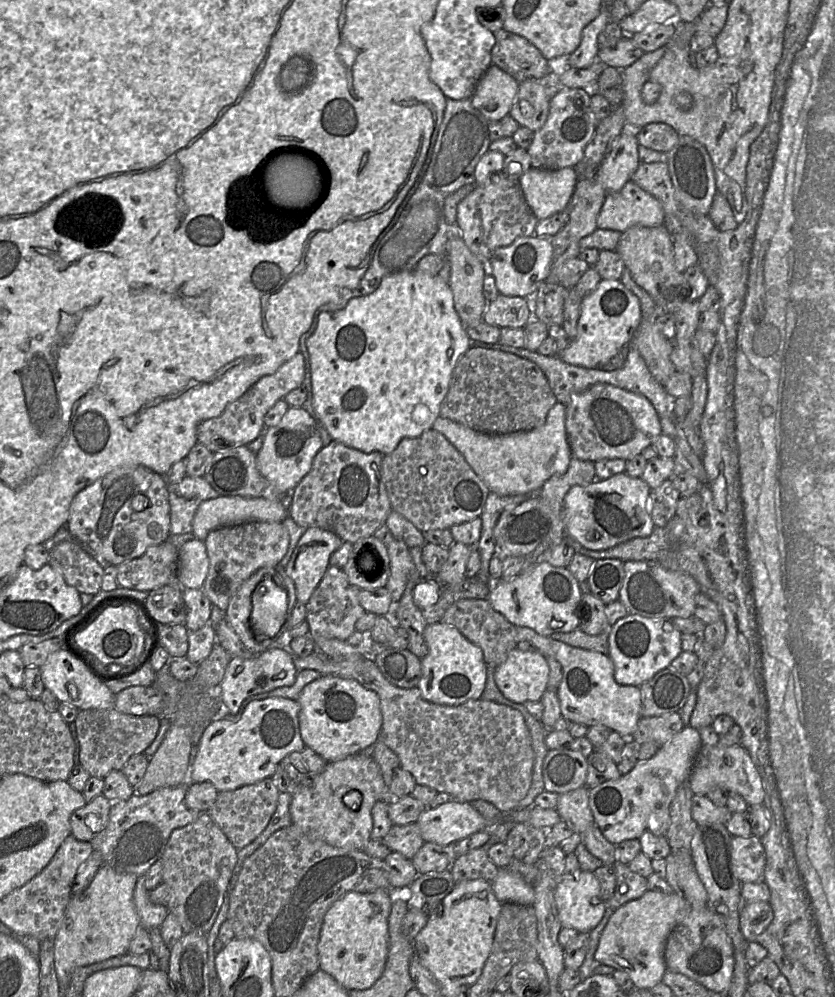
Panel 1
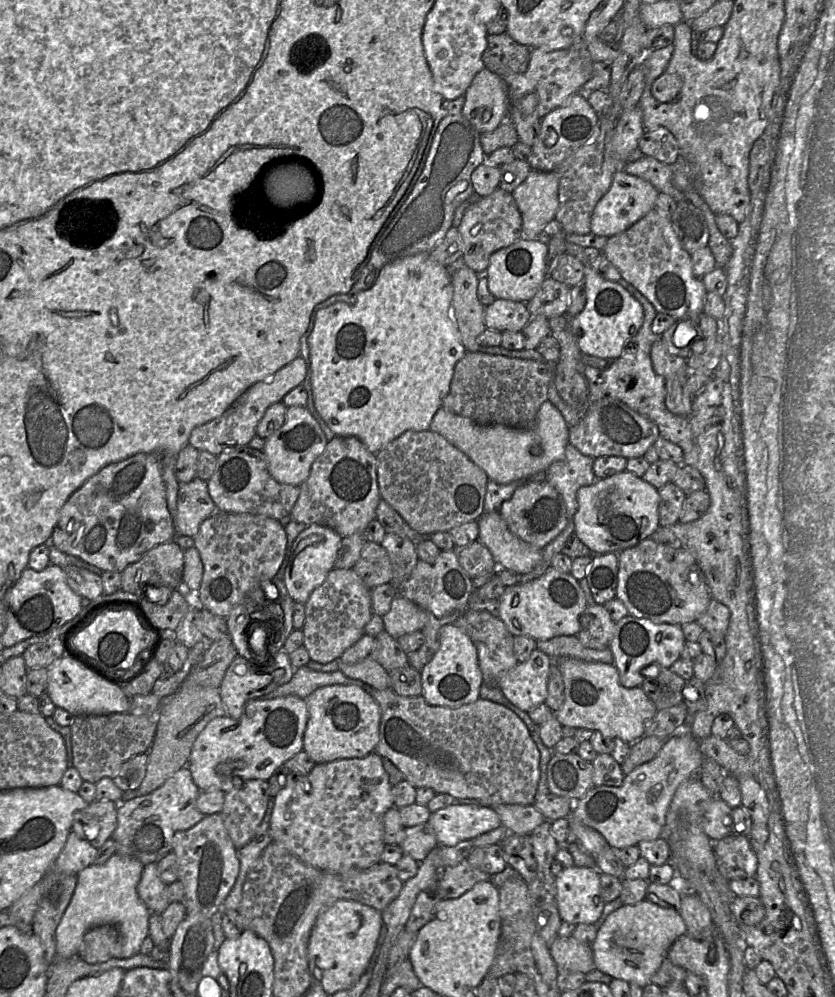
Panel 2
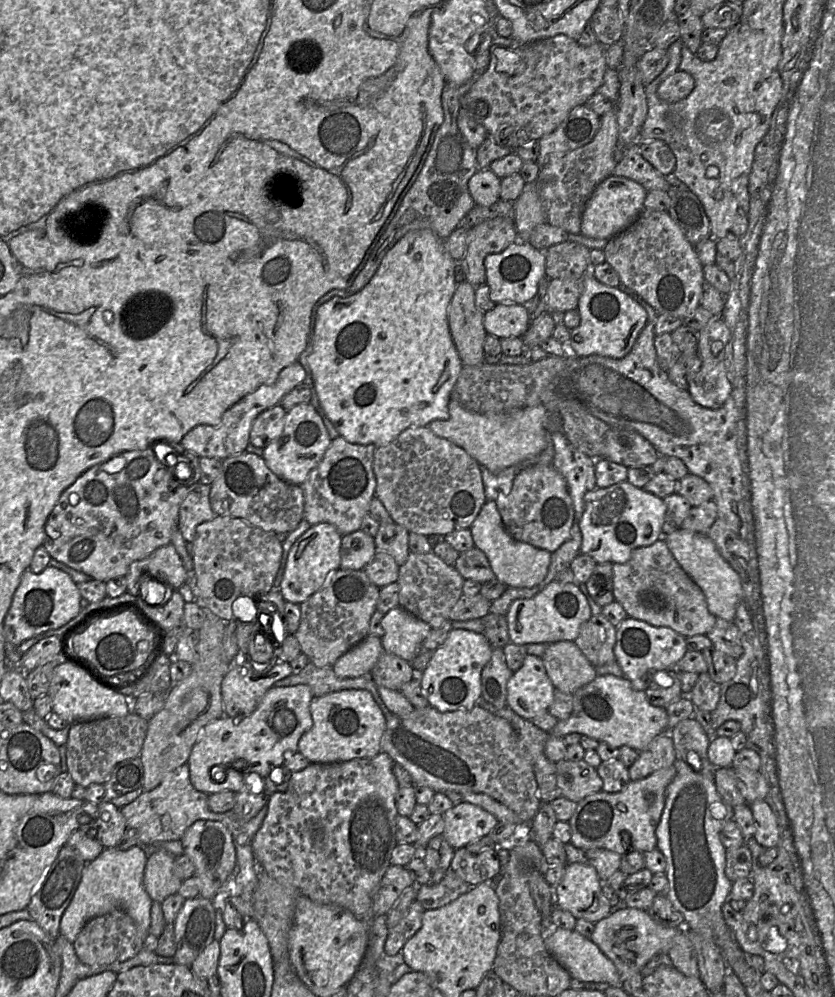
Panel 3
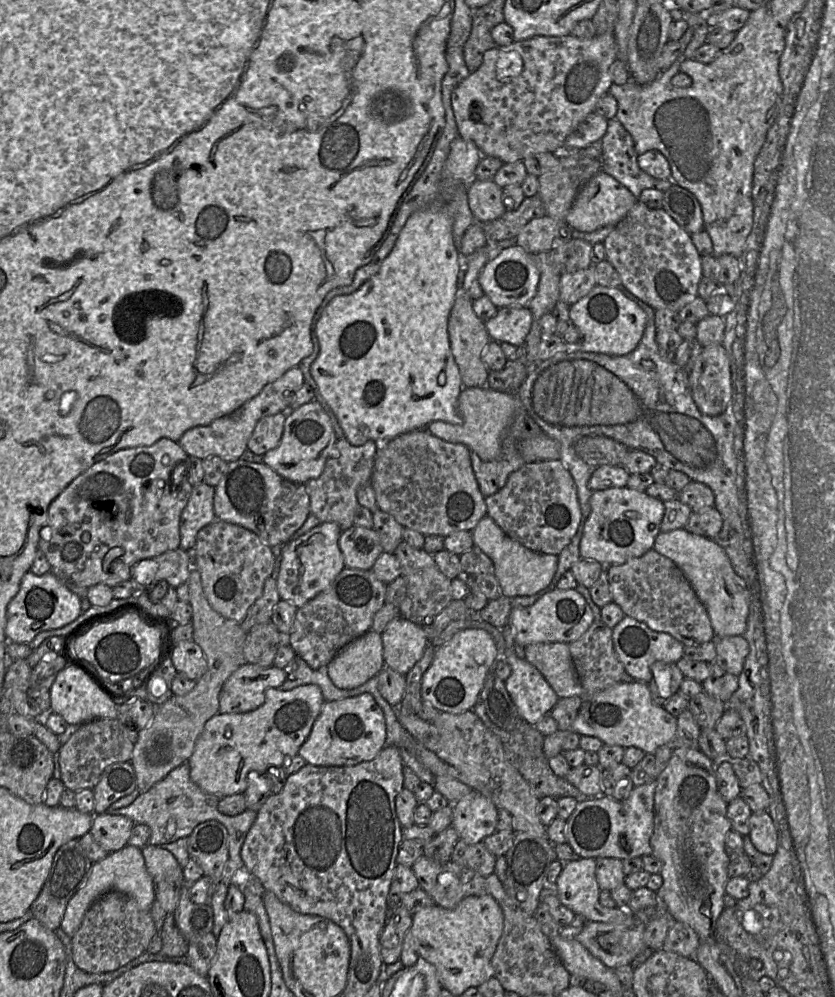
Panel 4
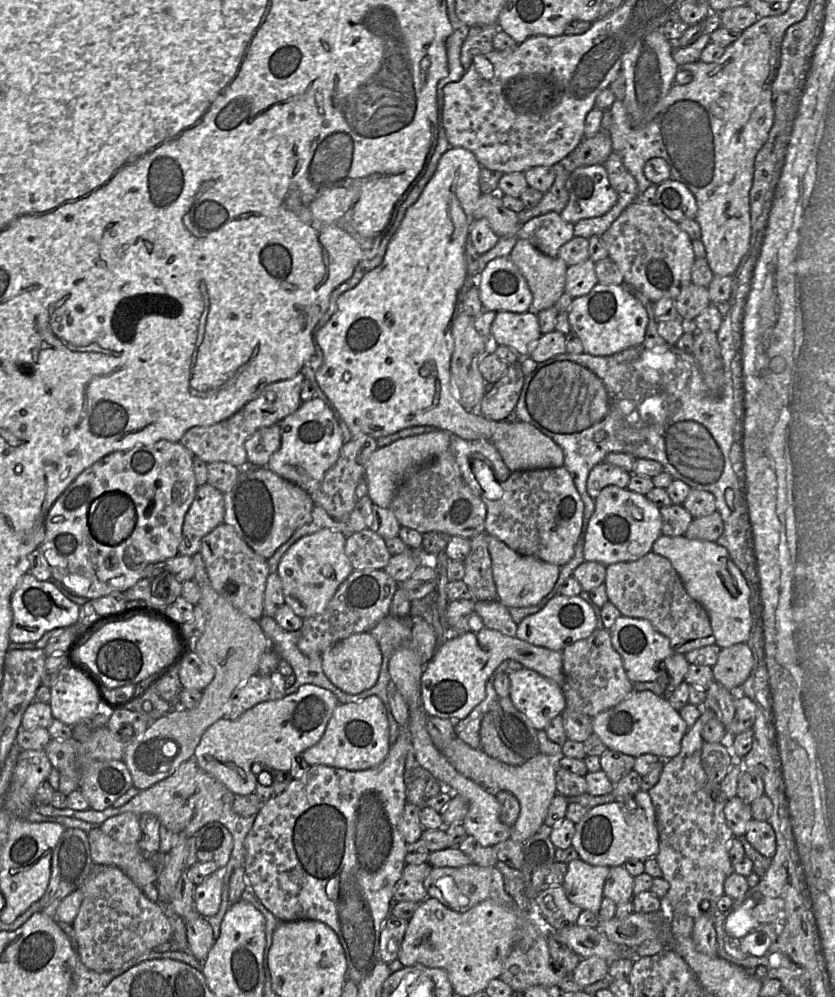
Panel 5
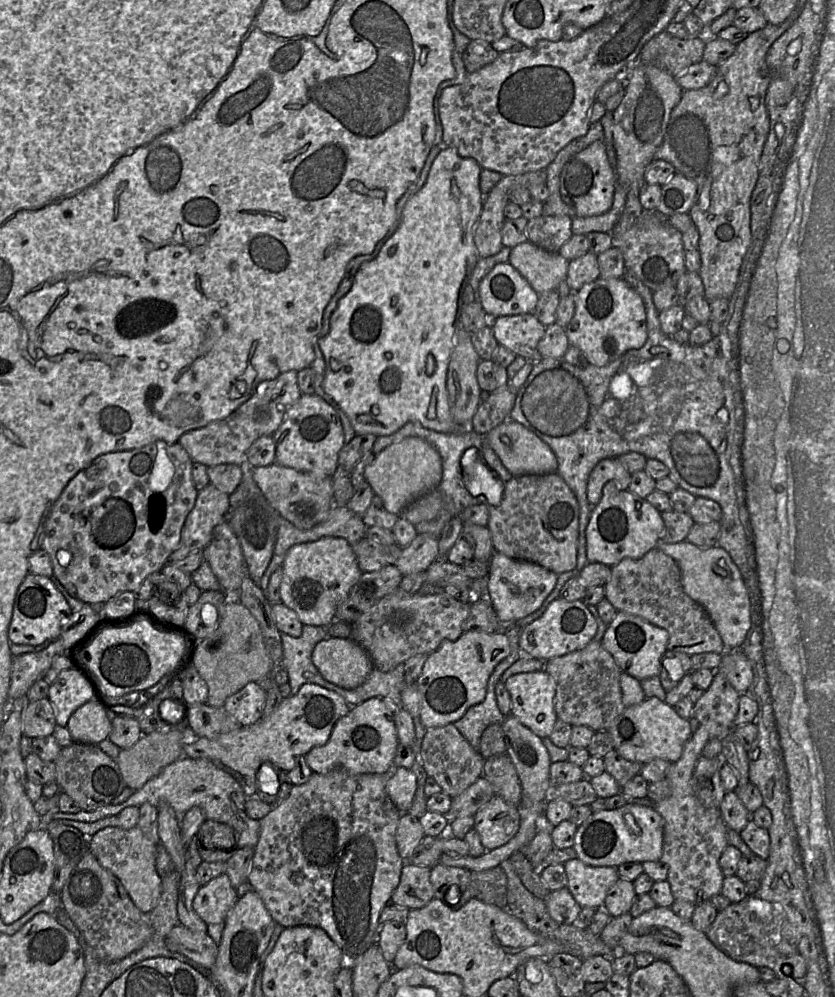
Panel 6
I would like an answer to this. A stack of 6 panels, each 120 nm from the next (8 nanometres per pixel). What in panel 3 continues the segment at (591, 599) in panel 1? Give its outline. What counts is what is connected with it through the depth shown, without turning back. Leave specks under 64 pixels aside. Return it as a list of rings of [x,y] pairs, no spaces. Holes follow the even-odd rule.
[[[602,614],[585,621],[573,642],[594,667],[615,661],[616,627]]]

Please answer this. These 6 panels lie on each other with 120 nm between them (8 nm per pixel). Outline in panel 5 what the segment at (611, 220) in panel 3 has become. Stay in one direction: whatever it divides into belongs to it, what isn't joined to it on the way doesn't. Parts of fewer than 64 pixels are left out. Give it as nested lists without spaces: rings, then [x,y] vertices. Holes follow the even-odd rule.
[[[601,164],[580,167],[573,171],[566,188],[569,198],[560,215],[572,224],[606,214],[618,200],[606,168]]]

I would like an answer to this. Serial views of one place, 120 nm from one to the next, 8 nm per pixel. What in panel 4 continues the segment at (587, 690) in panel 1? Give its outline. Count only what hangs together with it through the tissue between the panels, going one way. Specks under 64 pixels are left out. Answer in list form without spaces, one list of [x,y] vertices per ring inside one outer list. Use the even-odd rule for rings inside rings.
[[[639,681],[620,682],[614,684],[594,695],[583,696],[578,715],[570,730],[560,730],[546,736],[543,743],[545,756],[550,759],[562,753],[562,744],[571,733],[593,736],[599,738],[604,744],[621,746],[623,748],[636,747],[645,753],[651,753],[664,745],[672,745],[677,729],[677,717],[670,714],[663,705],[657,705],[652,701],[648,685]]]

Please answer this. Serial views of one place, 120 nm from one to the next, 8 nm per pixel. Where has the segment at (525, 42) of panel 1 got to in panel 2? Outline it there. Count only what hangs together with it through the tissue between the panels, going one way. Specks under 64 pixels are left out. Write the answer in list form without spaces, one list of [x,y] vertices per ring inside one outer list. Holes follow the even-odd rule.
[[[507,32],[487,36],[487,48],[483,53],[485,68],[501,77],[509,77],[512,74],[525,73],[529,67],[532,48],[514,40]]]

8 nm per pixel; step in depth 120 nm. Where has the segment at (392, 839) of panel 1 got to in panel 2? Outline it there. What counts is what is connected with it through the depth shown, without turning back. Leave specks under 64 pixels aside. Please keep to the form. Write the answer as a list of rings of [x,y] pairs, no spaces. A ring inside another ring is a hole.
[[[426,822],[423,824],[405,827],[401,846],[404,855],[410,855],[421,863],[428,853],[438,845],[432,826]]]

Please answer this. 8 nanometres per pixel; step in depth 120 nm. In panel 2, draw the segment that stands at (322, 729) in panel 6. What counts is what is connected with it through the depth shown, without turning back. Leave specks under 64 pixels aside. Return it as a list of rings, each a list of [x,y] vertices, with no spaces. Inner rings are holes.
[[[294,695],[248,701],[238,719],[221,716],[212,719],[196,738],[187,762],[193,782],[201,791],[239,789],[250,779],[268,780],[288,759],[303,751],[303,735],[308,709],[303,698]],[[231,761],[243,761],[243,768],[221,775],[219,767]]]

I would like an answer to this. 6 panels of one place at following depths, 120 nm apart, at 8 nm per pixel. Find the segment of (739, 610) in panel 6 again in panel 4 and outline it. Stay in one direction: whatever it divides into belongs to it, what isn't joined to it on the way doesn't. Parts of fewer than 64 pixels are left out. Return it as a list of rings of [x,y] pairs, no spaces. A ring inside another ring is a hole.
[[[683,529],[660,532],[653,549],[669,558],[683,572],[705,606],[715,638],[743,636],[749,615],[748,590],[733,570],[725,551],[713,540]]]

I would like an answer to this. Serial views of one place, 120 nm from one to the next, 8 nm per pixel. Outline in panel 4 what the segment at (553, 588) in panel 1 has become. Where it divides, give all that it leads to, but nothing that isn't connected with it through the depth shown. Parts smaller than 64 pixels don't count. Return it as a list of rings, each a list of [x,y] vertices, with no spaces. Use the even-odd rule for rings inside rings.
[[[554,589],[534,604],[511,610],[508,625],[515,632],[515,642],[527,646],[535,643],[566,643],[577,640],[590,627],[594,616],[590,606],[576,589]]]

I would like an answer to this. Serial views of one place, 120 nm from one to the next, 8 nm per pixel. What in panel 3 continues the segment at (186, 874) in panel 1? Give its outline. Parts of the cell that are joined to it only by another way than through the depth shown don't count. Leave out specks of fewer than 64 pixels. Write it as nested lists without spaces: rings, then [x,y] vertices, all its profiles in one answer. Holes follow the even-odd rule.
[[[197,820],[185,831],[180,841],[184,854],[195,867],[194,876],[201,882],[200,896],[212,900],[236,865],[235,847],[230,831],[221,822]]]

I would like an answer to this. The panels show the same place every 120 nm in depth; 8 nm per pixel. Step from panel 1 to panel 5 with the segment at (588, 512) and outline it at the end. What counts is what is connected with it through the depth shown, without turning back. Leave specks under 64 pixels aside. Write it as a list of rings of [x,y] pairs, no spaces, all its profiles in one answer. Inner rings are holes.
[[[608,485],[601,490],[594,502],[595,509],[584,538],[585,561],[608,566],[612,563],[636,561],[652,551],[654,542],[662,535],[662,517],[660,509],[645,495],[628,488]]]

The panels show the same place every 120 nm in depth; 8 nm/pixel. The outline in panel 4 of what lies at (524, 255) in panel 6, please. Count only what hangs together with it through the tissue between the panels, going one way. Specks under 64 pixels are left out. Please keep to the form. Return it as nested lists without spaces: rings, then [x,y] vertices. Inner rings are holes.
[[[548,253],[531,254],[537,266],[540,279],[535,297],[528,304],[533,317],[540,319],[552,312],[559,300],[561,275],[549,263]]]

